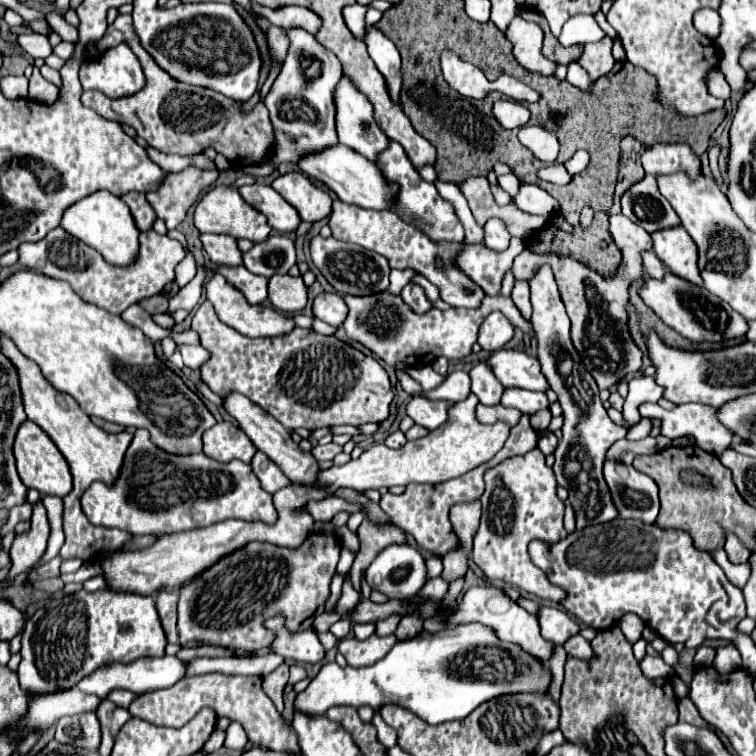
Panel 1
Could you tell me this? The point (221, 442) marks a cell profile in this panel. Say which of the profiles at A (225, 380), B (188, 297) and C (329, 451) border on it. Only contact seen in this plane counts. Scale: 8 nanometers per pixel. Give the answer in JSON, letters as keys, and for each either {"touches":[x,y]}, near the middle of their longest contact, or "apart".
{"A":"apart","B":"apart","C":"apart"}

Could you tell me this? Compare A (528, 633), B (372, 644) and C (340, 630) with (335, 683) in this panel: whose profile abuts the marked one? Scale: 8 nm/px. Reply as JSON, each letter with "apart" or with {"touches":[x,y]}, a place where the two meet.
{"A":{"touches":[502,639]},"B":{"touches":[373,662]},"C":"apart"}

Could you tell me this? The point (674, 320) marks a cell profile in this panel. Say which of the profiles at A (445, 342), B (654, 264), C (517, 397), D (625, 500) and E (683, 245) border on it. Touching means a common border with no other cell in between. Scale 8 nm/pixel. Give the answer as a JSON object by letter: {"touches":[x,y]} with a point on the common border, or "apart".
{"A":"apart","B":{"touches":[660,277]},"C":"apart","D":"apart","E":{"touches":[682,277]}}

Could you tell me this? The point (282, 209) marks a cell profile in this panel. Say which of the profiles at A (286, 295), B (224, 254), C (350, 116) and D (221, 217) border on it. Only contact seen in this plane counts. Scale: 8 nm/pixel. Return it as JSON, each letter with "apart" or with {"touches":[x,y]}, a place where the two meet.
{"A":"apart","B":"apart","C":"apart","D":{"touches":[255,209]}}

